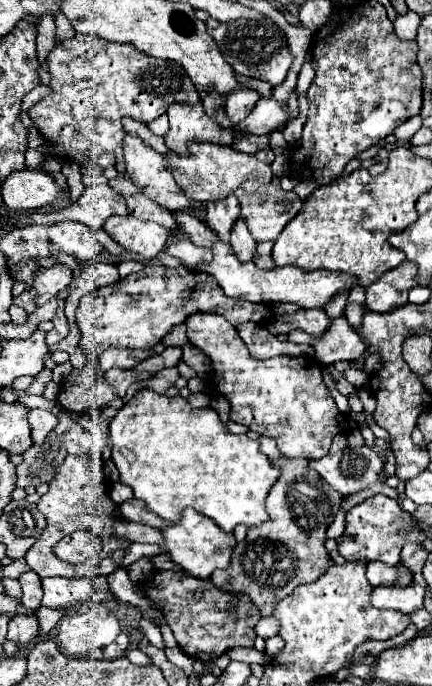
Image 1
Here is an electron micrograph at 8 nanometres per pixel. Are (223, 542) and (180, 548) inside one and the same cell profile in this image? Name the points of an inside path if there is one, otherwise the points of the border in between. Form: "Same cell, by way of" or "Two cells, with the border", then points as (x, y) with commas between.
Same cell, by way of (201, 534)

